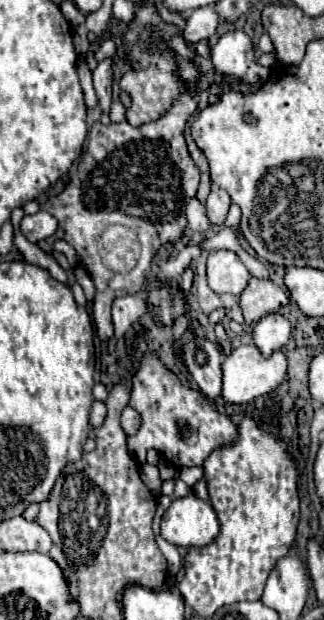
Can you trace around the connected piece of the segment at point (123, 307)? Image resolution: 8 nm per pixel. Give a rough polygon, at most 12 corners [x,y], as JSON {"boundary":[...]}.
{"boundary":[[146,294],[116,298],[112,304],[114,338],[108,352],[117,341],[148,310]]}

